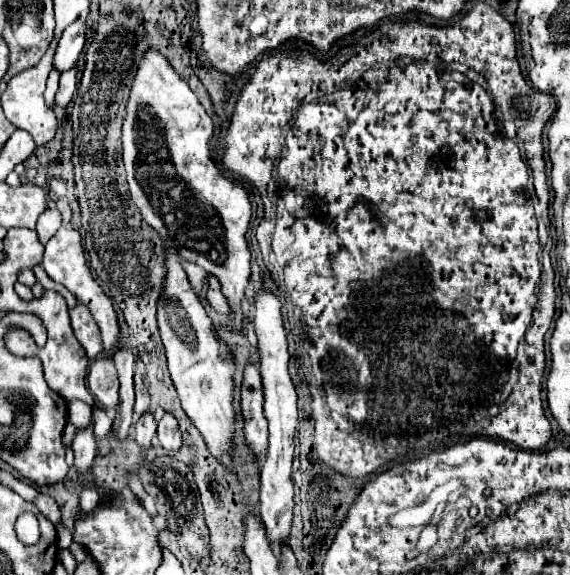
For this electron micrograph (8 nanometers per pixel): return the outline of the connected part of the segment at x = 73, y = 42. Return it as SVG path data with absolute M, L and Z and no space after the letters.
M77 19L71 27L65 29L65 33L59 39L55 57L53 57L53 69L59 73L65 73L75 67L79 53L83 51L85 45L85 21Z

